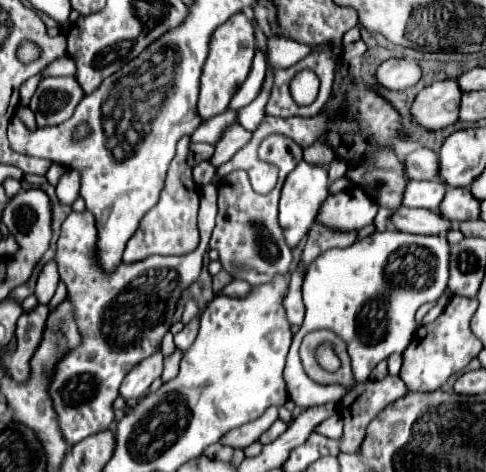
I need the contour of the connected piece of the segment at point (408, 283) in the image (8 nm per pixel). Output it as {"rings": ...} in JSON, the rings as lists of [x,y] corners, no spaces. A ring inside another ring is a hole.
{"rings":[[[384,230],[374,232],[362,240],[356,240],[348,248],[330,248],[322,252],[310,266],[304,276],[304,306],[306,306],[306,318],[302,328],[292,340],[286,368],[284,368],[284,380],[288,386],[288,394],[292,402],[300,408],[310,408],[314,404],[326,404],[326,402],[338,402],[346,388],[340,384],[318,384],[308,378],[305,373],[302,360],[298,356],[304,334],[312,330],[332,330],[336,332],[348,346],[348,354],[352,360],[352,372],[358,382],[366,380],[374,366],[382,360],[386,360],[394,352],[402,352],[412,336],[416,334],[418,326],[414,320],[416,310],[426,302],[436,302],[442,292],[448,286],[448,266],[450,266],[450,244],[446,236],[418,236],[418,234],[406,234],[400,230]]]}

